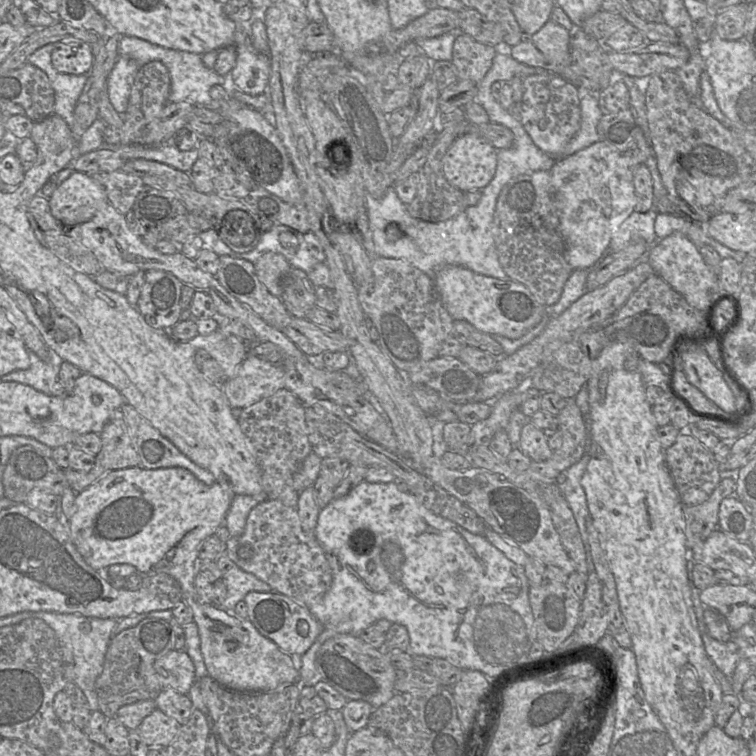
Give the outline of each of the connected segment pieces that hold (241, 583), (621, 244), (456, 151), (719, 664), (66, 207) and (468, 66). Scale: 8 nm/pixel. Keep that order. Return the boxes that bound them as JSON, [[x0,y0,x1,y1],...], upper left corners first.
[[218,566,273,612],[606,210,658,252],[442,133,497,192],[700,631,743,677],[48,171,108,227],[451,34,496,83]]

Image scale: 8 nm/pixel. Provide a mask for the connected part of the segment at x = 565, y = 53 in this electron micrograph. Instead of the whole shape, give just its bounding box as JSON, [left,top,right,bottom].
[530,20,570,65]

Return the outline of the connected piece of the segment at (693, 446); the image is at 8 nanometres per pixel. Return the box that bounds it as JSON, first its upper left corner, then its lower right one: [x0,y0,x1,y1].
[665,430,722,506]

